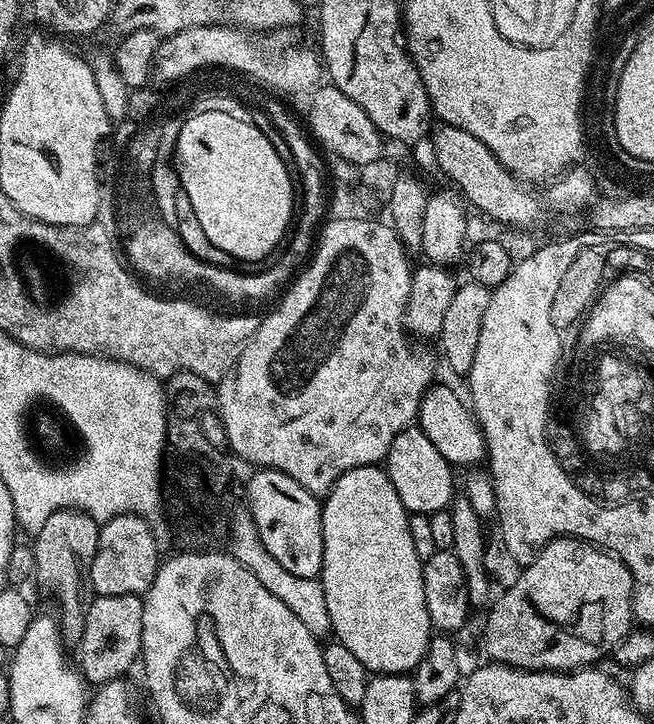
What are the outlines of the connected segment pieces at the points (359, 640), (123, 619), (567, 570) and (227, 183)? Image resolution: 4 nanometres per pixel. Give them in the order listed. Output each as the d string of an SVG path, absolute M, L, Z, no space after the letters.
M373 466L371 468L355 468L346 474L342 474L336 480L336 485L331 492L327 493L322 500L322 530L324 531L324 561L322 570L318 577L320 585L324 587L326 594L326 610L330 610L330 622L335 639L362 666L372 674L408 674L420 665L420 659L426 654L428 644L434 635L430 614L427 612L425 591L423 590L423 563L418 558L414 541L410 536L410 513L402 506L402 498L398 498L398 490L394 490L394 482L390 482L387 471L383 467Z
M130 594L96 596L93 601L84 610L84 629L78 645L78 672L89 685L99 686L121 679L125 675L123 672L130 671L132 663L140 660L144 601Z
M557 536L549 540L537 551L535 557L528 564L523 565L520 577L501 594L496 605L488 612L488 621L484 624L484 652L489 661L507 664L510 668L523 668L526 672L558 672L567 674L595 665L604 655L615 653L616 649L633 631L634 617L632 615L632 575L630 570L621 562L620 557L591 543L577 540L575 536Z
M200 111L189 115L178 134L174 160L178 165L181 189L194 205L194 214L198 214L198 222L202 222L206 238L210 238L218 250L226 250L226 254L239 260L266 259L281 247L284 231L290 222L293 173L281 149L276 144L277 149L272 145L271 138L258 125L228 112Z

